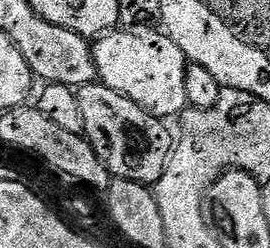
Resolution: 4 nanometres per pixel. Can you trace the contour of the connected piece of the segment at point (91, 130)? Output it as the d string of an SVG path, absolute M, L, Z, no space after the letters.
M100 81L78 87L76 93L79 110L83 113L85 140L105 162L110 176L146 185L157 183L171 154L171 139L169 143L169 131L165 128L168 126L147 113L147 109L135 105L135 101L123 97L123 93L115 93L115 89Z

